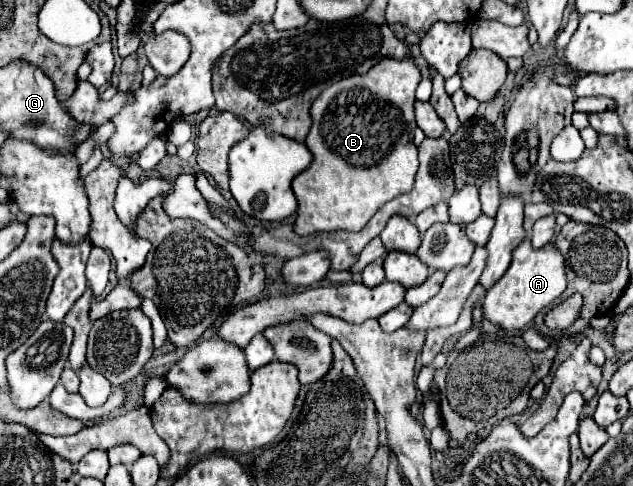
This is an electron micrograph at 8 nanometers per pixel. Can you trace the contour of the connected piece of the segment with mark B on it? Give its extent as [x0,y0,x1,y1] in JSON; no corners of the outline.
[293,57,421,235]

